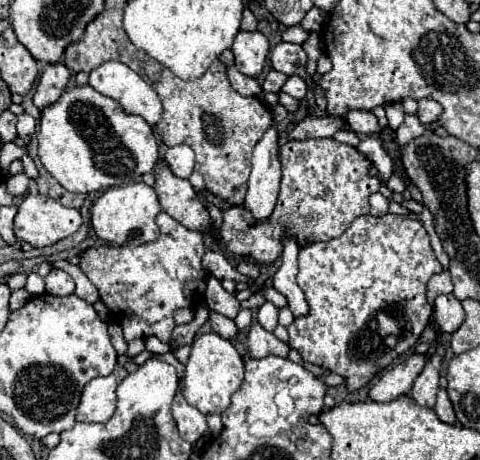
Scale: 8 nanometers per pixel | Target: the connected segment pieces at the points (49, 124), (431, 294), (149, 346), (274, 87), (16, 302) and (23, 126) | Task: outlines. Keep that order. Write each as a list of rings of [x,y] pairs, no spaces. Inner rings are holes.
[[[76,86],[64,92],[54,106],[42,110],[38,132],[38,156],[48,174],[72,194],[88,194],[112,186],[132,184],[138,176],[152,174],[160,158],[154,130],[140,116],[126,114],[118,102],[96,92],[92,86]]]
[[[440,272],[428,282],[428,302],[434,304],[434,298],[438,294],[450,294],[452,292],[452,280],[448,272]]]
[[[156,336],[146,338],[146,340],[144,340],[144,344],[146,344],[146,350],[148,350],[148,352],[158,352],[158,354],[170,352],[170,346],[168,346],[168,344],[164,344],[164,342],[160,342]]]
[[[270,70],[268,72],[268,76],[266,76],[266,80],[264,80],[264,90],[266,92],[280,92],[280,86],[286,82],[286,74],[282,74],[282,72],[278,72],[278,70]]]
[[[22,288],[22,290],[16,290],[16,292],[12,292],[12,296],[10,296],[10,310],[18,310],[18,308],[22,308],[26,302],[28,302],[28,292]]]
[[[20,114],[17,116],[16,129],[18,136],[24,138],[24,136],[32,136],[34,134],[34,118],[30,114]]]

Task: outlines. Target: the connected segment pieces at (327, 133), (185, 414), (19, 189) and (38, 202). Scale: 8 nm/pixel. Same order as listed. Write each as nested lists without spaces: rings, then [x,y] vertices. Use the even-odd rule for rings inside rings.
[[[304,118],[300,124],[296,124],[290,134],[288,140],[308,140],[308,138],[330,138],[334,136],[342,124],[346,120],[342,118]]]
[[[178,392],[174,402],[172,402],[172,414],[174,414],[174,420],[178,424],[180,436],[190,444],[194,444],[208,430],[206,416],[200,410],[196,410],[194,406],[190,406],[184,400],[182,392]]]
[[[20,172],[20,174],[12,176],[12,178],[8,178],[6,180],[6,186],[8,186],[8,192],[12,196],[22,196],[28,190],[28,182],[30,182],[30,178],[24,172]]]
[[[28,194],[18,206],[14,234],[34,248],[44,248],[74,234],[80,224],[82,216],[78,210],[66,208],[50,196]]]

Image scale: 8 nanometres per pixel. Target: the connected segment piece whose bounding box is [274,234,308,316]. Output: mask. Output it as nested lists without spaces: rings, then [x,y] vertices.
[[[284,234],[280,238],[280,242],[282,242],[282,266],[278,268],[278,272],[274,276],[274,288],[282,296],[286,296],[292,314],[302,316],[302,314],[306,314],[308,306],[306,306],[306,300],[304,300],[304,294],[302,294],[300,286],[296,284],[300,246],[298,246],[296,238],[288,236],[288,234]]]

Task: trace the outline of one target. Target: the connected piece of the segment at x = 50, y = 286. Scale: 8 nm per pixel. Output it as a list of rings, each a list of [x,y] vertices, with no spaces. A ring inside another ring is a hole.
[[[52,270],[44,280],[46,280],[46,292],[54,296],[74,294],[74,280],[64,270]]]

